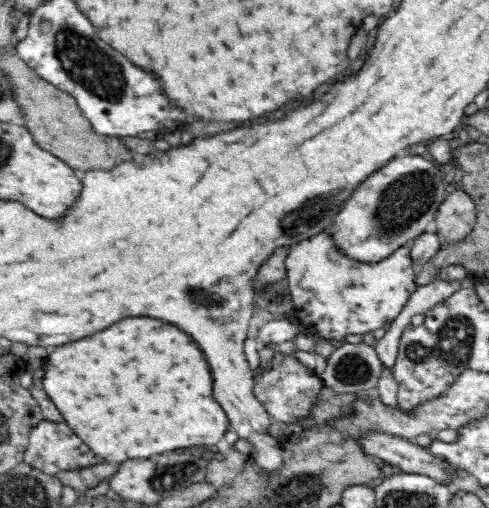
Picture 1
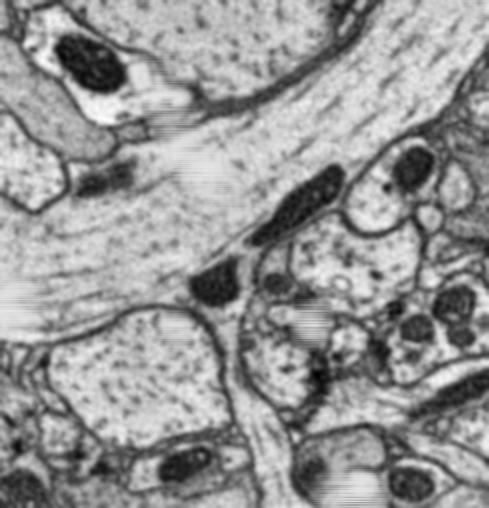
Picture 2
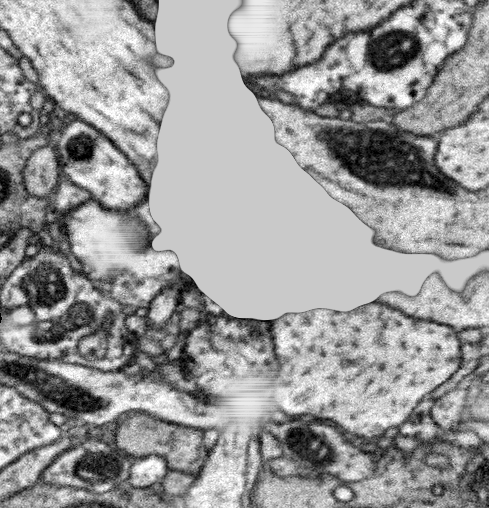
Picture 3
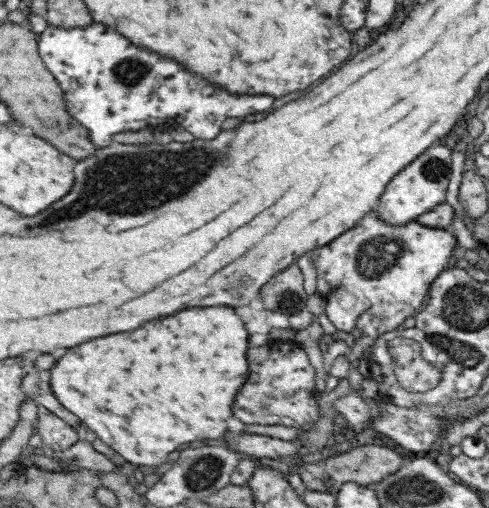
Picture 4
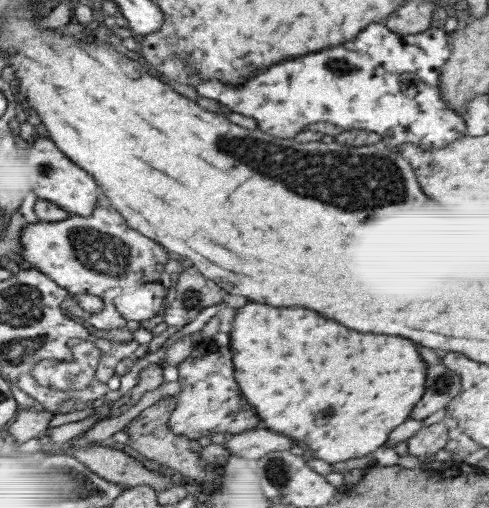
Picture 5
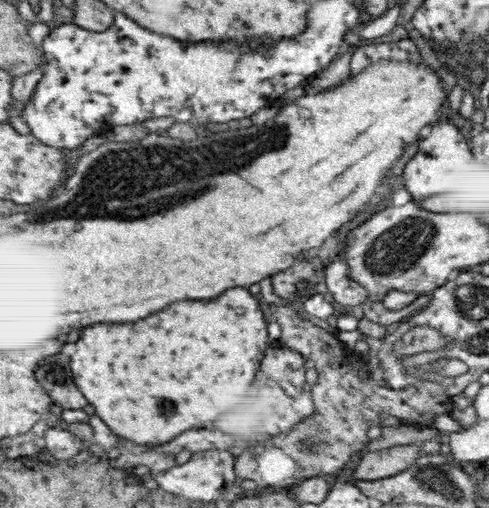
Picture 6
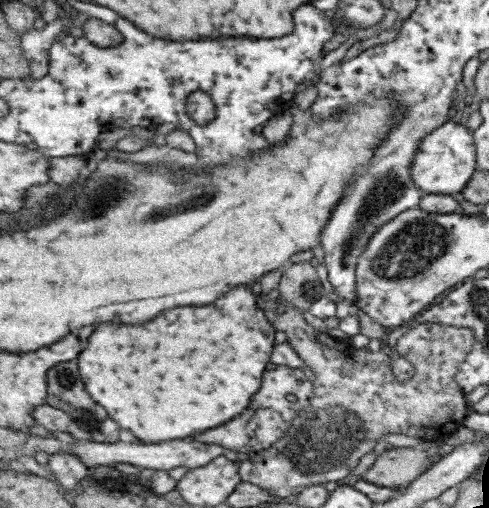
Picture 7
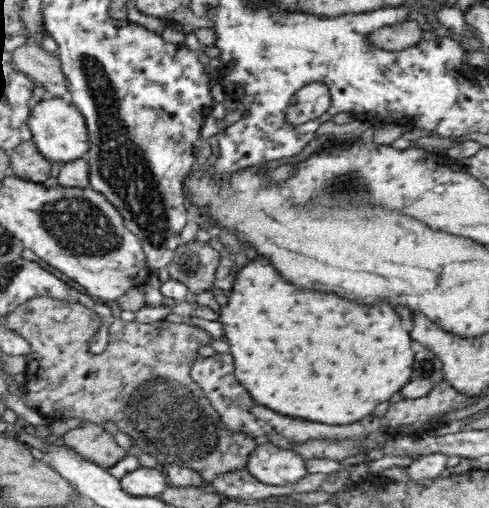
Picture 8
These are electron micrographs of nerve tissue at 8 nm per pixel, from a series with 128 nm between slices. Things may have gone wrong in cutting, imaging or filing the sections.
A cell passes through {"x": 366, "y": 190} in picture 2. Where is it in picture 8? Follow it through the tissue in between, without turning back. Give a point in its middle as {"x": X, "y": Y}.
{"x": 58, "y": 133}

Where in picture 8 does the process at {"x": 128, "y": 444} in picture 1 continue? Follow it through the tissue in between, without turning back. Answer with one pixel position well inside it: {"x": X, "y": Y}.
{"x": 308, "y": 356}

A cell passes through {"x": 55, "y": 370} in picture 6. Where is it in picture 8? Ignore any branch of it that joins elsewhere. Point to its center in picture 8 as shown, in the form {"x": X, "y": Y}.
{"x": 426, "y": 371}

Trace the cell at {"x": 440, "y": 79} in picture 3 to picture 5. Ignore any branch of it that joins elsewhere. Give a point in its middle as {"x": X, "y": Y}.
{"x": 488, "y": 45}

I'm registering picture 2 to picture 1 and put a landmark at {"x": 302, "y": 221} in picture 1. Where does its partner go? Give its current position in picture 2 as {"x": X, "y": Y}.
{"x": 297, "y": 207}

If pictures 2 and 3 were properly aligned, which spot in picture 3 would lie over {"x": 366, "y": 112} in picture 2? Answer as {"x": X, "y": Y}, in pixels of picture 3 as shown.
{"x": 134, "y": 100}

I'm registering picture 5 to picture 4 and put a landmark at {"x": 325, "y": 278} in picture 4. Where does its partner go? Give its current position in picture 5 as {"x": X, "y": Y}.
{"x": 163, "y": 278}

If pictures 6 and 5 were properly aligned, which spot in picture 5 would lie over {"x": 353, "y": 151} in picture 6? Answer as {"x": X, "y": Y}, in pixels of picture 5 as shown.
{"x": 137, "y": 156}

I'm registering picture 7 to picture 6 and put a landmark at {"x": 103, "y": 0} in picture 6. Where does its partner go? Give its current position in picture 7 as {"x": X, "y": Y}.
{"x": 99, "y": 8}

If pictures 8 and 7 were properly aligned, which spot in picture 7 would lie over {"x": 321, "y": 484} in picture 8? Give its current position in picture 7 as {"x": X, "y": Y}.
{"x": 171, "y": 494}

